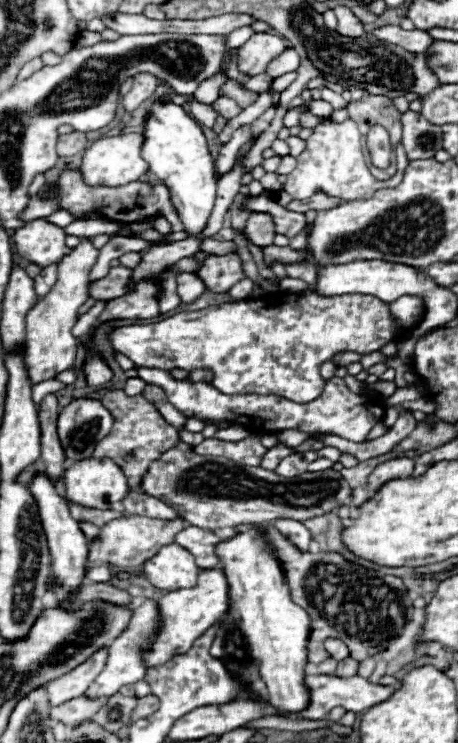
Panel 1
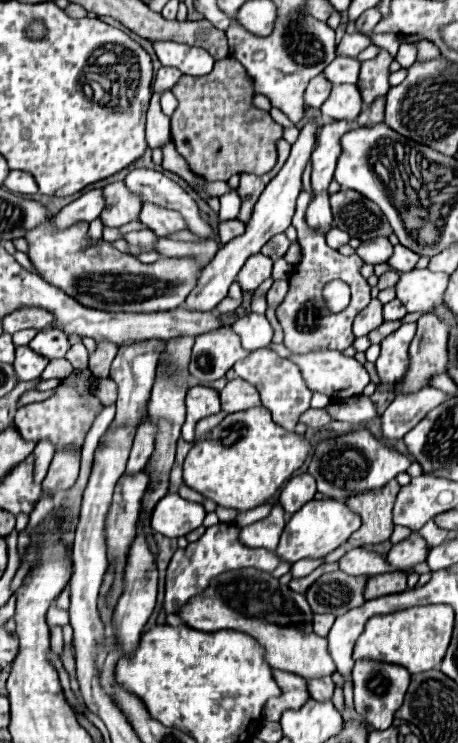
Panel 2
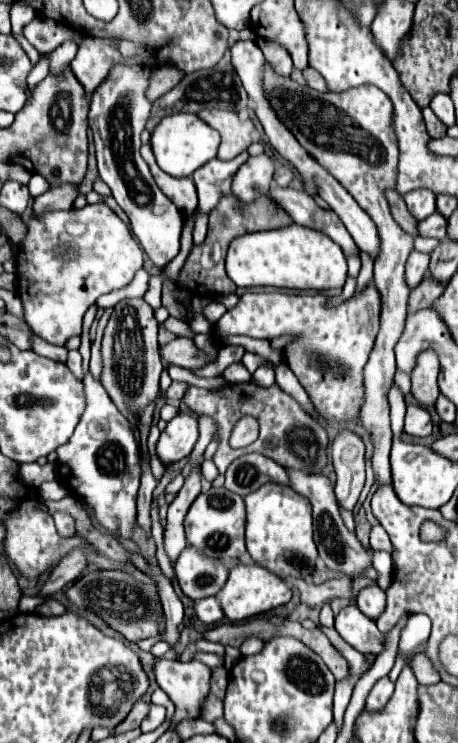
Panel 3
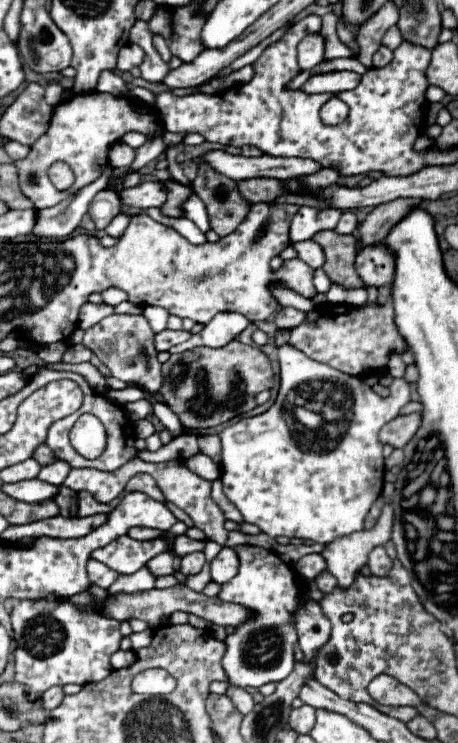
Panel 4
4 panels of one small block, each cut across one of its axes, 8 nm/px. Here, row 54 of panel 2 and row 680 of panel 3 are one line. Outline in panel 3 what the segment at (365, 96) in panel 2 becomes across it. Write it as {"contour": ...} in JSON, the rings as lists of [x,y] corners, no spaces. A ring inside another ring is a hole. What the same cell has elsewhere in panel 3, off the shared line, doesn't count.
{"contour":[[[388,676],[380,678],[380,680],[376,682],[376,688],[372,688],[372,712],[382,710],[382,708],[386,706],[386,702],[390,700],[392,692],[394,692],[392,680],[390,680]]]}

